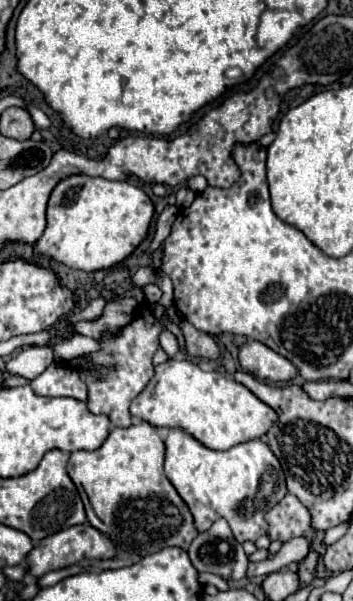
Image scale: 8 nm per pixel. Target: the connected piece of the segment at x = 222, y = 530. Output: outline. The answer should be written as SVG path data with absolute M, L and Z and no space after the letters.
M217 520L207 532L201 532L187 554L199 572L213 572L227 580L241 580L247 574L249 558L225 520Z

